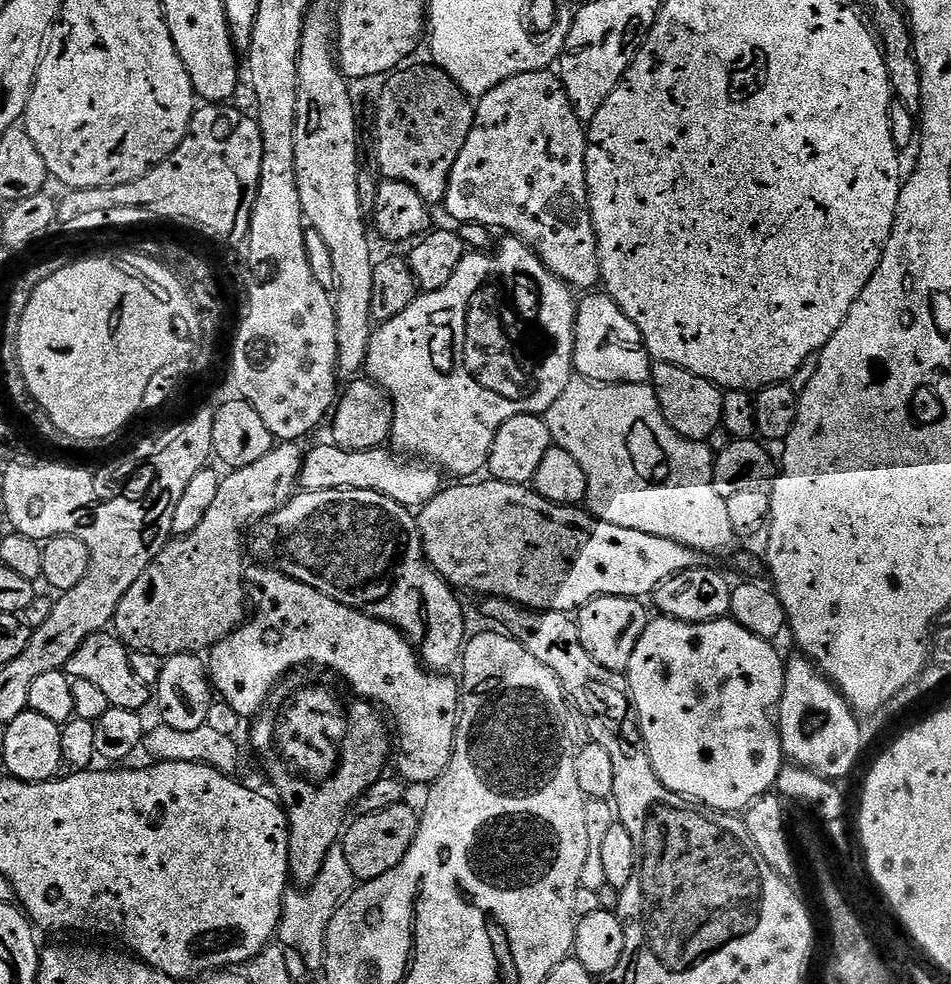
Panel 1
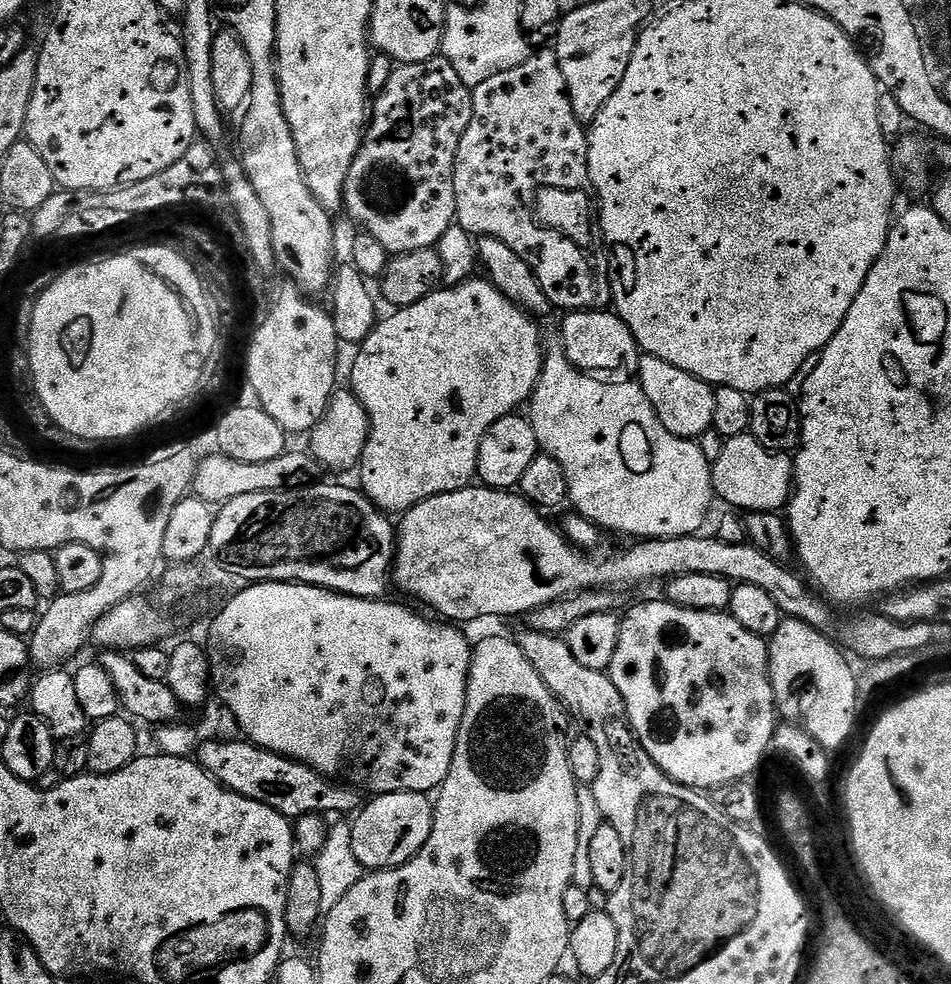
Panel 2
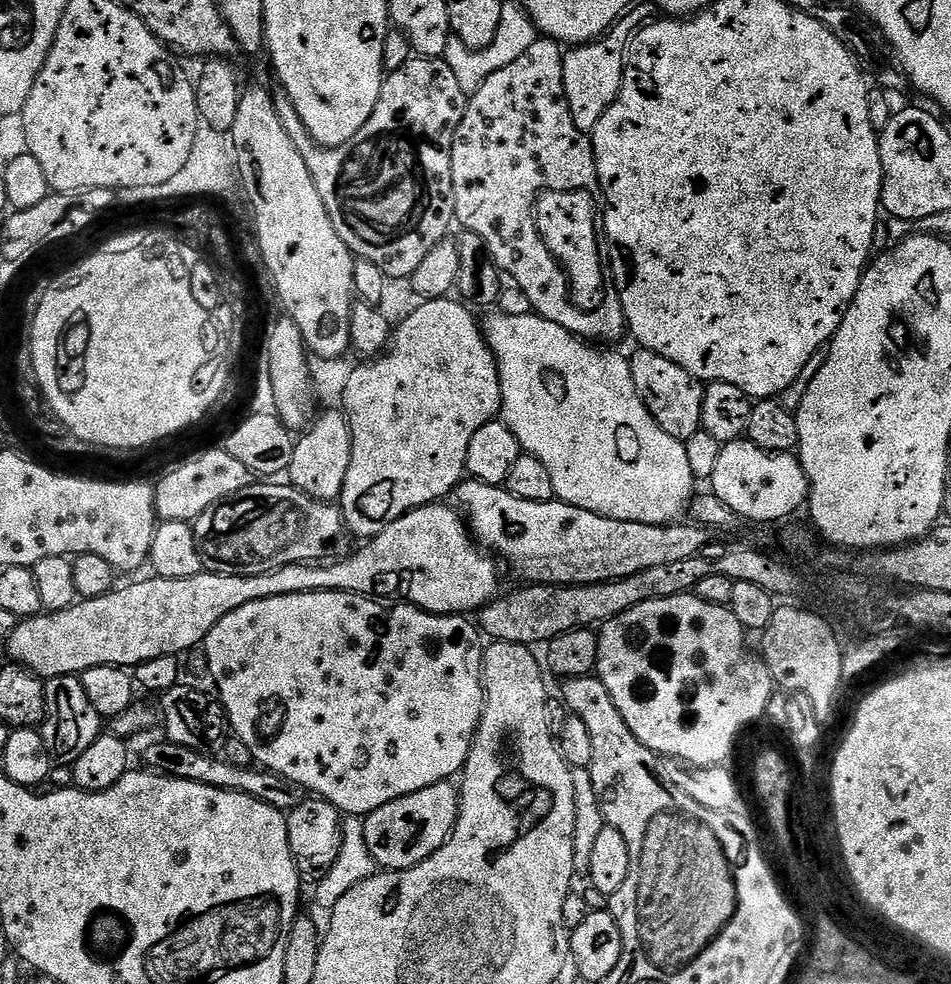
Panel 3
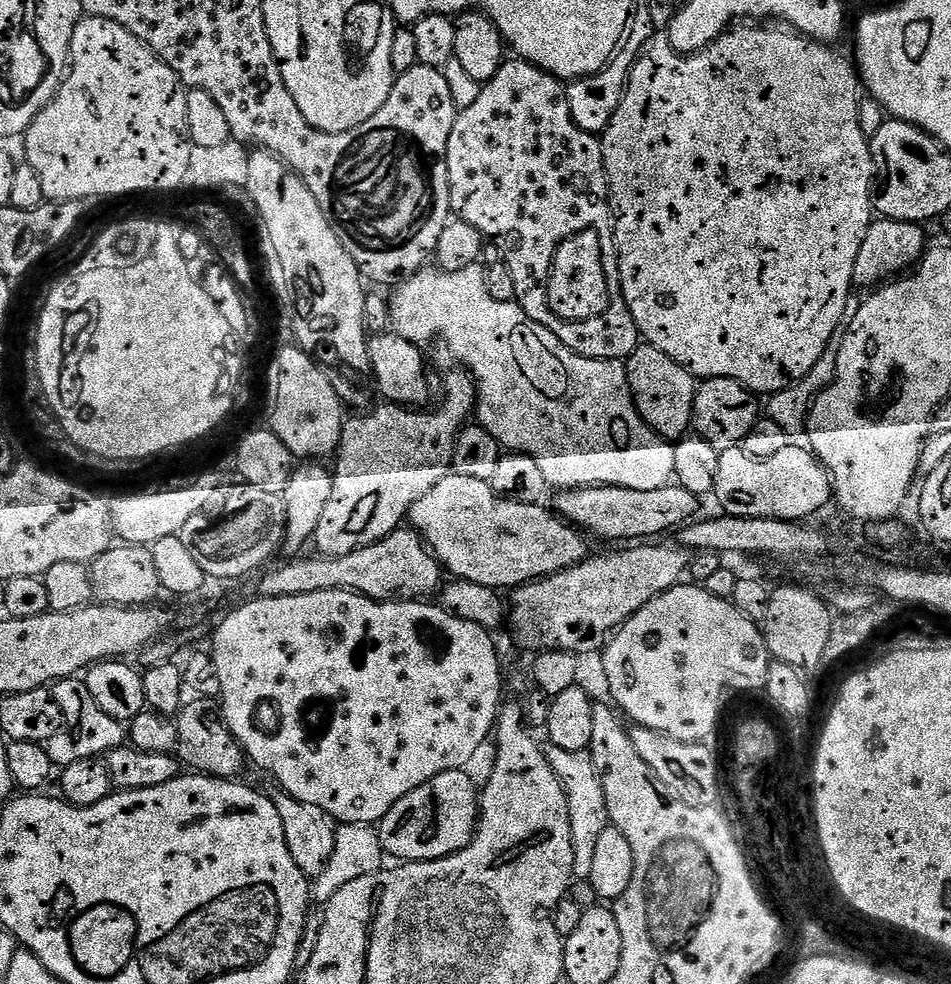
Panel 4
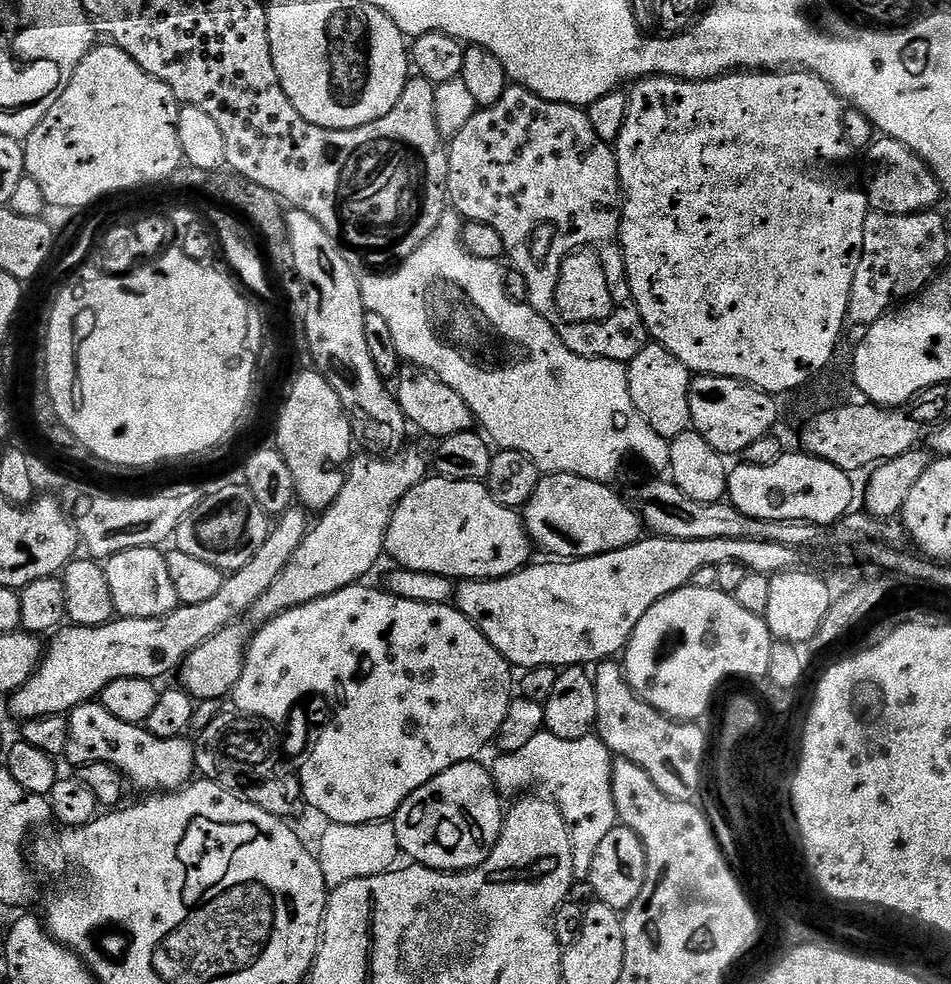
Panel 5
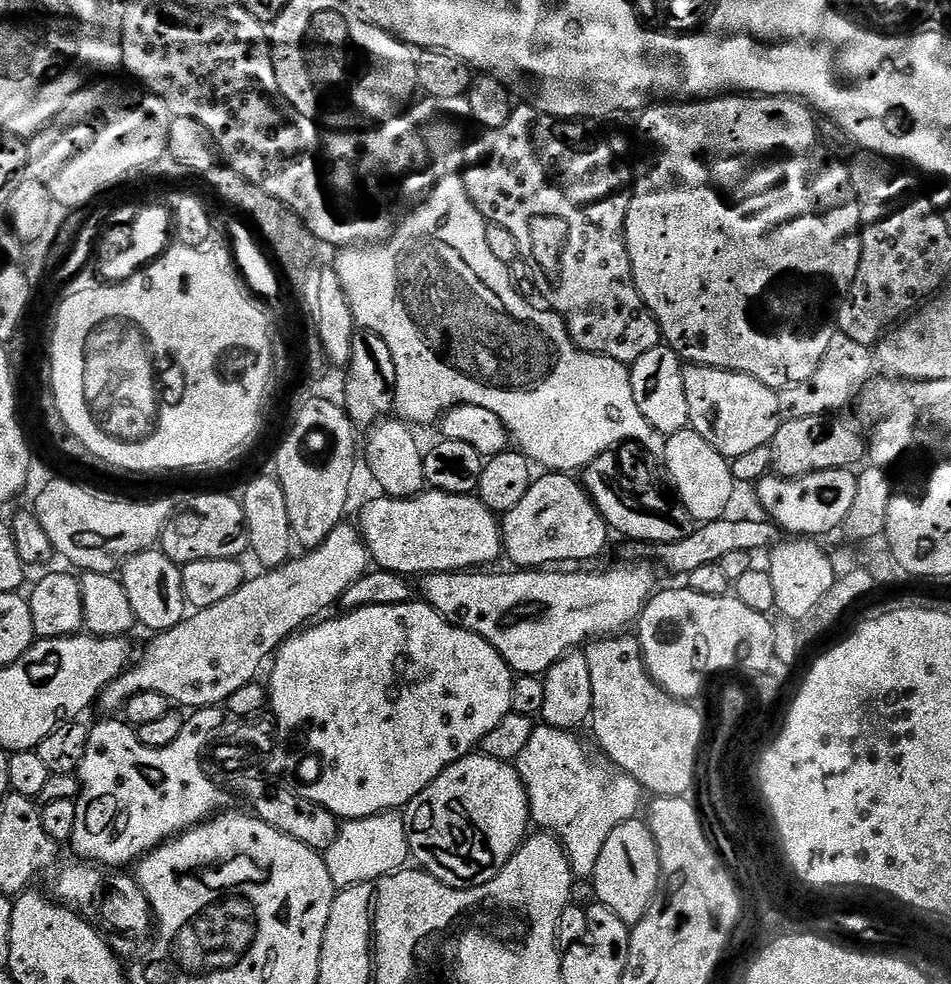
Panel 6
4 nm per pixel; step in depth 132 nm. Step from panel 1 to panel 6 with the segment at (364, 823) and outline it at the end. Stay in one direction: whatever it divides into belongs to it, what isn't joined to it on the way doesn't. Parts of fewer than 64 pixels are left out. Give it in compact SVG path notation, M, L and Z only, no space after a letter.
M483 754L462 757L454 762L402 812L408 828L408 851L423 871L451 888L477 888L490 882L510 862L530 832L532 811L522 778L509 761Z

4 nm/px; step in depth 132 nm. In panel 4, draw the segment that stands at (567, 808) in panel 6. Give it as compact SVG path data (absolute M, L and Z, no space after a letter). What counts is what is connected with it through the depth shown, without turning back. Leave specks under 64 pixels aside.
M549 743L544 748L544 757L550 762L560 785L564 787L570 826L572 827L572 845L574 846L573 877L586 880L590 874L590 866L594 859L594 849L602 830L610 827L608 811L606 810L606 794L602 794L602 782L598 778L598 770L594 770L592 754L589 751L575 752L562 750Z

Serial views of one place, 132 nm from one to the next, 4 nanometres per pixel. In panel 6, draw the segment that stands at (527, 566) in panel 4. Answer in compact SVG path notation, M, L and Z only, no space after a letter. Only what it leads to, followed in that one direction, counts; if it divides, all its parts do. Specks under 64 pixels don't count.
M425 490L419 496L411 496L408 500L395 500L393 496L377 495L377 500L372 500L360 512L358 527L364 537L364 545L368 547L368 554L371 563L377 569L385 572L397 572L400 576L409 578L423 578L429 572L463 572L465 570L480 570L485 566L492 566L496 559L502 556L502 524L498 519L497 513L491 512L486 505L482 503L479 495L459 496L458 494L446 494L435 490Z

